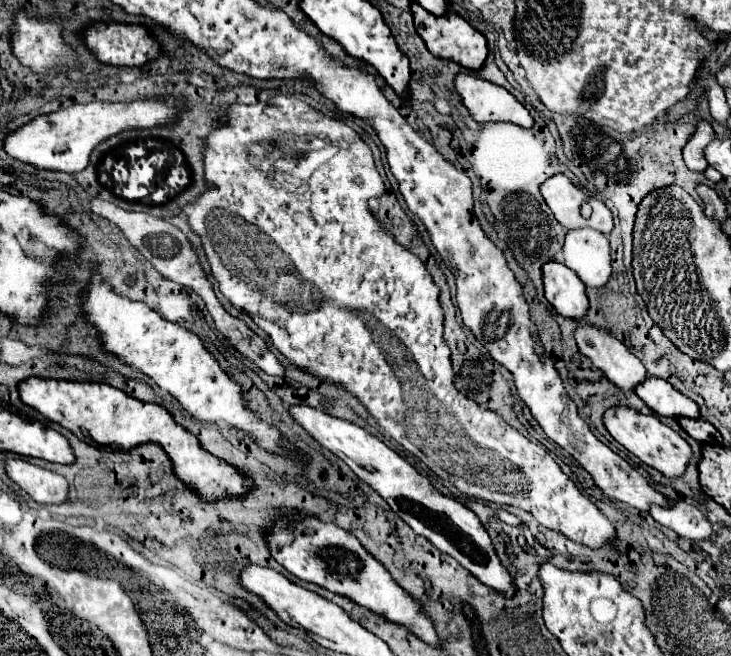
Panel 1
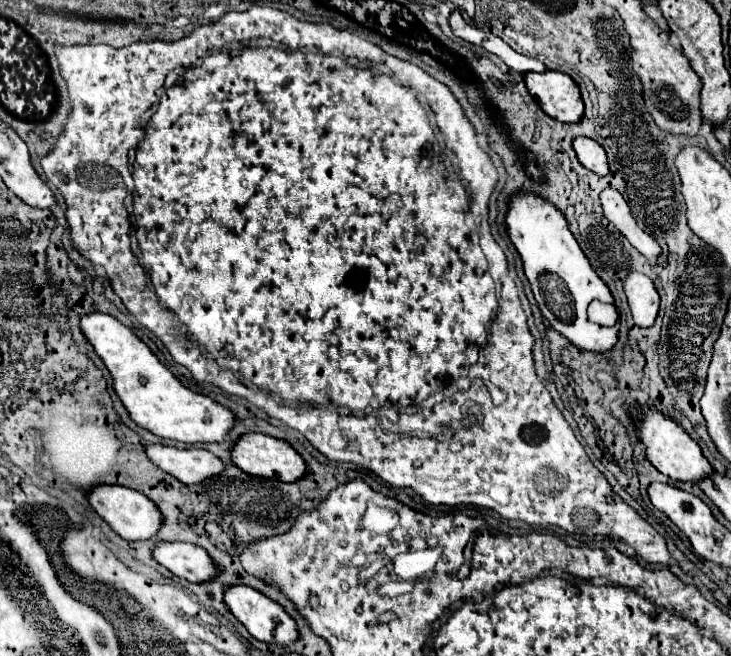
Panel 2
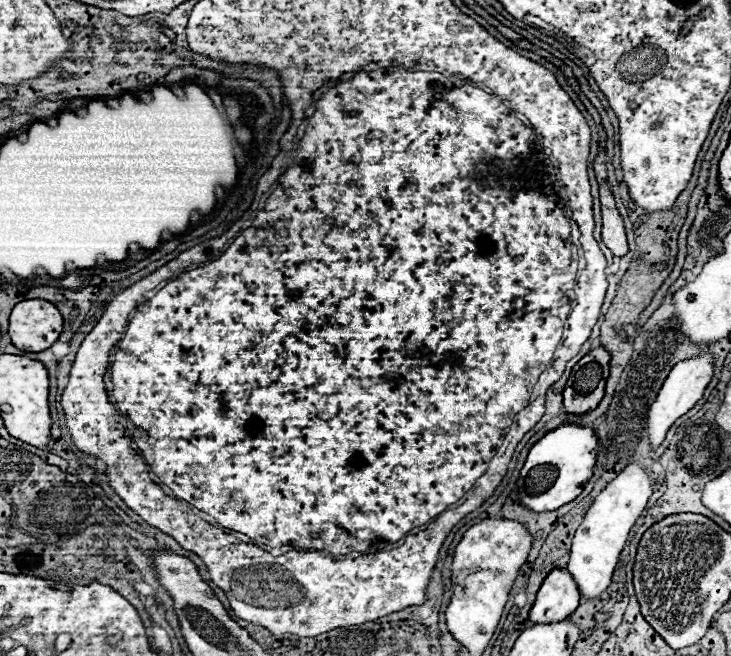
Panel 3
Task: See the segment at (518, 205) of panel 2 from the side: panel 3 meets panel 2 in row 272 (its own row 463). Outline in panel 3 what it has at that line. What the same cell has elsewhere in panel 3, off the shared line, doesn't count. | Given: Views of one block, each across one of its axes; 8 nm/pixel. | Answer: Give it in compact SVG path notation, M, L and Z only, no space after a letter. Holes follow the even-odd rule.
M562 424L556 430L550 430L542 436L528 452L526 464L520 472L518 490L520 502L534 512L558 510L560 506L574 500L584 484L592 478L598 454L598 438L592 426L578 426L578 424Z

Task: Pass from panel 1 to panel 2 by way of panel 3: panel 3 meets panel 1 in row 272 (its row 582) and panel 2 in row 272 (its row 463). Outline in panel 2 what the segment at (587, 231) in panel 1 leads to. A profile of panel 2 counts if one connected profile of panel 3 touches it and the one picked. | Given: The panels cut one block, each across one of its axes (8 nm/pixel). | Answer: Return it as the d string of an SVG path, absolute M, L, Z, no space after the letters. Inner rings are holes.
M630 272L624 282L624 290L634 322L644 328L652 326L660 308L660 296L654 288L654 282L646 274Z

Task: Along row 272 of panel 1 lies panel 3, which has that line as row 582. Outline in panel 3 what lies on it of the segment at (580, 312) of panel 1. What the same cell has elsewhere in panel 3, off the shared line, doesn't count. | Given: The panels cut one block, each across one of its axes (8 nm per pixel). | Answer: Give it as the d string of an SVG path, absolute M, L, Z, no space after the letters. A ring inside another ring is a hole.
M554 568L542 582L534 608L530 612L532 622L558 622L568 618L580 604L580 592L570 572Z

